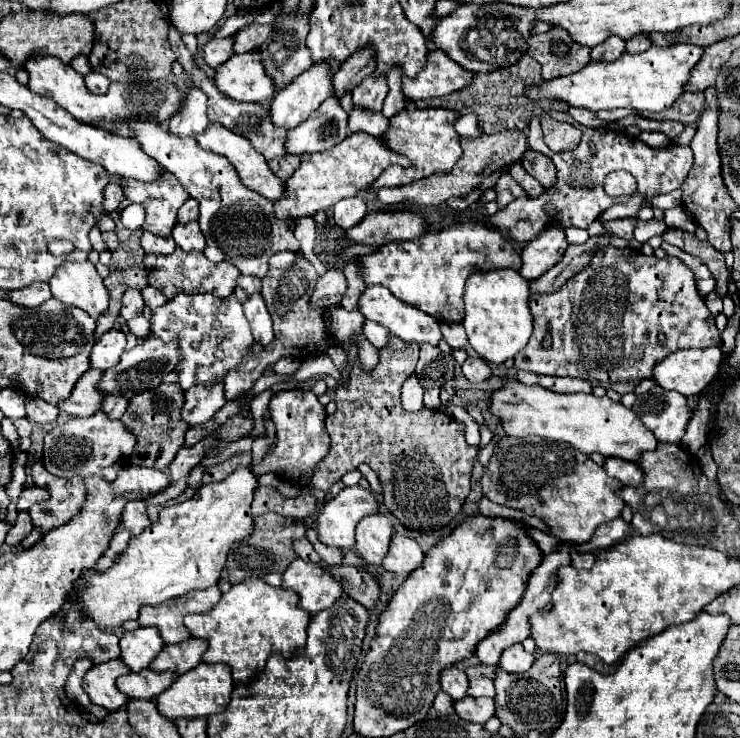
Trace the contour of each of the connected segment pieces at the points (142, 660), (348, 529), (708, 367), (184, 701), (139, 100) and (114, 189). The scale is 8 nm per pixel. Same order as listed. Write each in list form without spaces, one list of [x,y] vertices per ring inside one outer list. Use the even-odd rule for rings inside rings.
[[[138,628],[134,632],[126,632],[120,638],[120,658],[130,666],[132,672],[142,672],[152,664],[164,646],[166,644],[158,628]]]
[[[360,486],[344,488],[336,498],[328,500],[318,516],[318,538],[328,546],[336,546],[342,550],[352,550],[354,528],[362,520],[362,516],[380,514],[380,506],[372,490],[364,490]]]
[[[710,346],[704,350],[676,350],[654,368],[654,378],[666,390],[678,390],[686,396],[700,394],[718,374],[722,350]]]
[[[202,662],[196,668],[188,670],[188,674],[180,674],[174,680],[174,684],[156,698],[156,704],[158,704],[158,710],[170,720],[174,720],[174,718],[198,718],[198,716],[206,718],[210,714],[224,712],[224,708],[228,706],[232,688],[234,688],[232,670],[226,664]]]
[[[38,56],[32,58],[30,62],[26,62],[26,70],[30,74],[30,88],[46,98],[52,98],[60,108],[64,108],[66,112],[70,112],[72,116],[76,116],[78,120],[84,120],[96,128],[104,128],[108,130],[108,122],[112,116],[116,116],[116,122],[120,122],[122,126],[118,128],[110,128],[118,134],[124,136],[132,136],[132,130],[126,126],[132,120],[156,120],[162,122],[164,118],[172,118],[180,108],[182,108],[182,100],[186,98],[186,90],[180,88],[178,84],[170,82],[170,80],[150,80],[144,84],[128,84],[128,82],[112,82],[110,90],[102,96],[88,92],[86,84],[84,84],[84,76],[80,76],[72,66],[56,60],[54,56]]]
[[[110,182],[104,190],[104,210],[114,212],[120,206],[120,202],[124,202],[124,190],[120,184]]]

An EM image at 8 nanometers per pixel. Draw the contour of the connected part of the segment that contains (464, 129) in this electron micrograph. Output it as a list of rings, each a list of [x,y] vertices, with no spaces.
[[[473,113],[461,115],[460,118],[457,118],[456,122],[454,122],[454,129],[461,136],[471,138],[476,138],[483,134],[478,125],[477,116]]]

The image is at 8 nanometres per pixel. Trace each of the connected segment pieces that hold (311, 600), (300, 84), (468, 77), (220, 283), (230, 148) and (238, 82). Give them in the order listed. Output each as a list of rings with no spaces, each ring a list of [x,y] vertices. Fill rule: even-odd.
[[[296,558],[282,576],[282,588],[290,588],[300,594],[300,606],[316,614],[330,608],[336,600],[348,598],[346,588],[340,578],[332,576],[328,570],[314,562],[304,562]]]
[[[314,64],[292,84],[276,92],[270,102],[270,120],[274,128],[296,128],[326,98],[332,96],[332,74],[326,64]]]
[[[440,48],[428,52],[428,64],[414,78],[402,80],[402,90],[406,98],[412,100],[428,100],[444,94],[452,94],[472,84],[474,72],[464,72],[454,60],[448,60]]]
[[[176,248],[176,252],[170,256],[148,254],[142,264],[148,268],[150,286],[160,288],[168,300],[178,296],[178,292],[188,292],[188,296],[210,292],[216,298],[224,298],[234,292],[234,288],[238,286],[238,278],[240,278],[240,270],[236,270],[236,266],[228,262],[214,264],[202,252],[184,252],[180,248]]]
[[[210,124],[210,126],[206,128],[206,132],[204,132],[202,136],[198,136],[198,144],[200,144],[200,148],[210,150],[210,152],[222,152],[222,154],[234,164],[234,168],[238,170],[240,180],[242,180],[242,184],[244,184],[246,188],[250,188],[250,190],[254,190],[254,192],[266,196],[266,198],[272,200],[272,202],[284,198],[284,182],[282,182],[278,176],[274,176],[274,172],[268,168],[264,156],[260,156],[244,136],[234,134],[232,130],[224,128],[224,126],[220,126],[220,124]]]
[[[258,52],[236,54],[214,72],[216,88],[236,102],[266,102],[274,96],[274,84],[264,74]]]

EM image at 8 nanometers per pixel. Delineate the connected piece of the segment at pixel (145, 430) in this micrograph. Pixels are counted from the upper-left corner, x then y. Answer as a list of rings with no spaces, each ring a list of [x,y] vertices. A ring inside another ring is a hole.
[[[162,382],[154,390],[144,390],[130,400],[126,414],[122,416],[122,422],[130,432],[134,432],[138,440],[130,456],[132,464],[150,466],[158,470],[166,470],[170,466],[176,452],[184,444],[184,434],[188,430],[188,424],[184,424],[182,418],[182,404],[184,404],[184,392],[180,392],[176,384],[166,384],[166,382]]]

